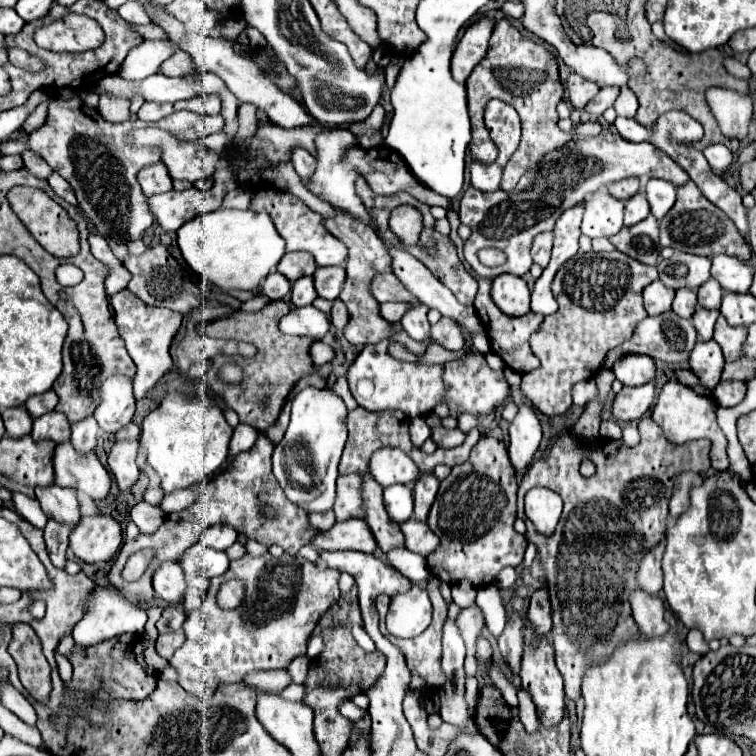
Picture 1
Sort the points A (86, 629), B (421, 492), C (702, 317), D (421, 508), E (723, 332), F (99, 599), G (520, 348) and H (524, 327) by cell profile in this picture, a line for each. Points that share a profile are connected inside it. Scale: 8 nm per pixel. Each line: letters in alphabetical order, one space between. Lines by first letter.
A F
B D
C
E
G H

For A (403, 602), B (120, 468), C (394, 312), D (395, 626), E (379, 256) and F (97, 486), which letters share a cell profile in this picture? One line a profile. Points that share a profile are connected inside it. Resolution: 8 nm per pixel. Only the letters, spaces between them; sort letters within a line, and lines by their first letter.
A D
B
C
E
F

